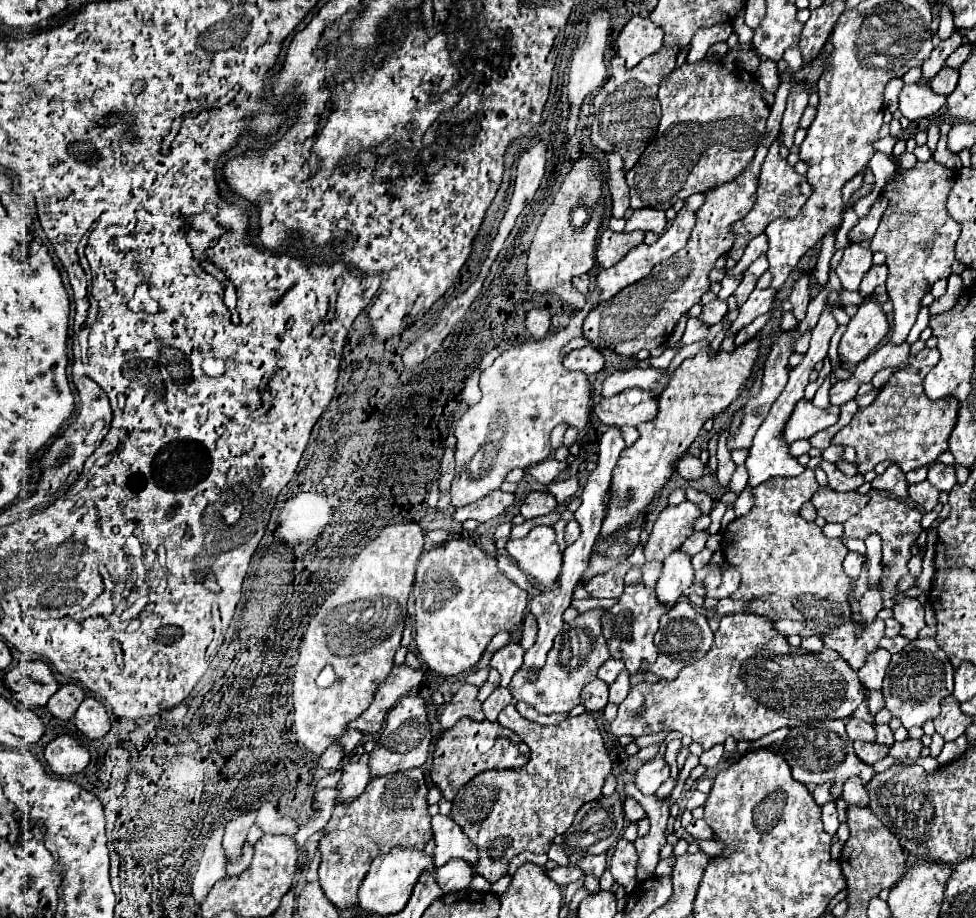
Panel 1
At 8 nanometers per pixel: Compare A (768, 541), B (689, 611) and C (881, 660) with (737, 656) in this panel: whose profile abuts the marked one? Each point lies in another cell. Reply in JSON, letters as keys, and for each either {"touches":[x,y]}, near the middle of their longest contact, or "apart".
{"A":{"touches":[770,620]},"B":{"touches":[692,663]},"C":{"touches":[859,678]}}

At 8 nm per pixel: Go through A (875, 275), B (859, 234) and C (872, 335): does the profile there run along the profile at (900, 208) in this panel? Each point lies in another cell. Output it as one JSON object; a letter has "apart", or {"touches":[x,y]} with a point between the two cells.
{"A":{"touches":[887,273]},"B":{"touches":[881,216]},"C":{"touches":[887,333]}}

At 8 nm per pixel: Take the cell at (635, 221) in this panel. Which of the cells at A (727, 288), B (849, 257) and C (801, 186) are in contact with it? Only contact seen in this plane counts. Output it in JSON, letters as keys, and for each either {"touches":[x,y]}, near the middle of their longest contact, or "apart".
{"A":"apart","B":"apart","C":"apart"}

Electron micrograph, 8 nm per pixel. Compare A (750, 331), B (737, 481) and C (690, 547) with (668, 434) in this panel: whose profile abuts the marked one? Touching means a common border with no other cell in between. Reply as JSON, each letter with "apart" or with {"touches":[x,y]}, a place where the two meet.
{"A":{"touches":[745,342]},"B":"apart","C":"apart"}

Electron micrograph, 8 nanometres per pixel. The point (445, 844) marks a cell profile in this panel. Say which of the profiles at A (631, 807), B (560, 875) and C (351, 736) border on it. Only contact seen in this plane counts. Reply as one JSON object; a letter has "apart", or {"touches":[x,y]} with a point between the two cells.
{"A":"apart","B":"apart","C":"apart"}

